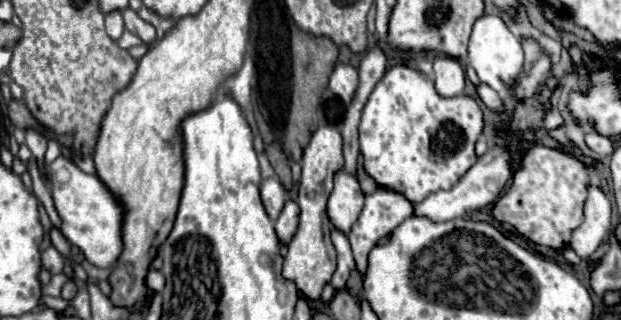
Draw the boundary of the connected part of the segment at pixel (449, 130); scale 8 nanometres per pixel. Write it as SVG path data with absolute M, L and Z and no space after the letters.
M394 66L382 76L370 94L362 110L358 132L360 154L364 160L362 166L366 174L374 178L378 186L400 192L410 202L418 202L436 190L450 190L476 162L474 144L482 132L482 110L470 96L442 98L436 94L434 82L428 76L408 66Z

